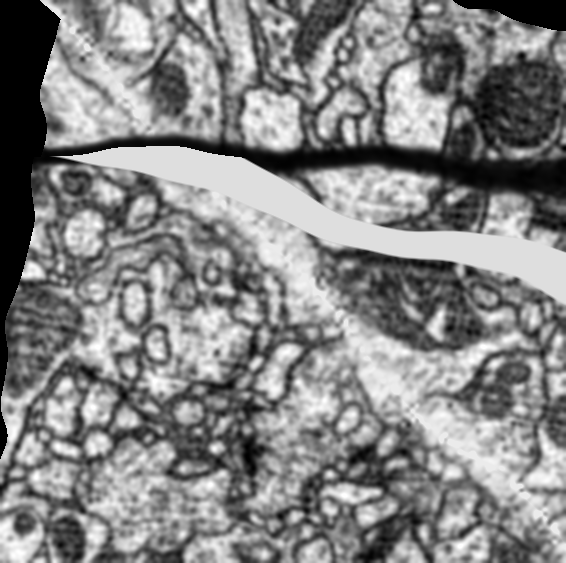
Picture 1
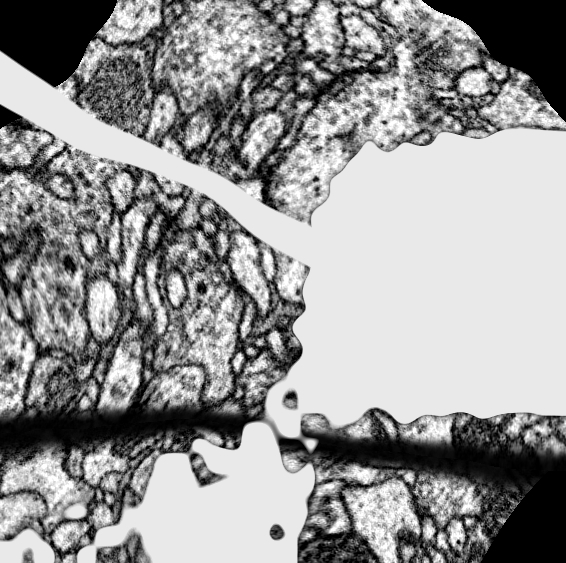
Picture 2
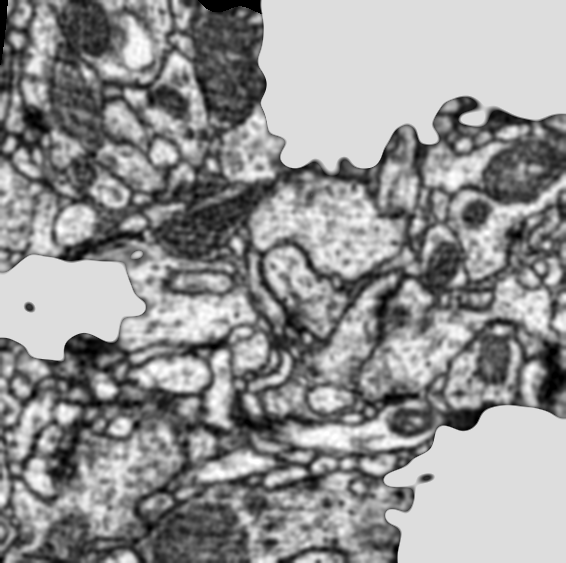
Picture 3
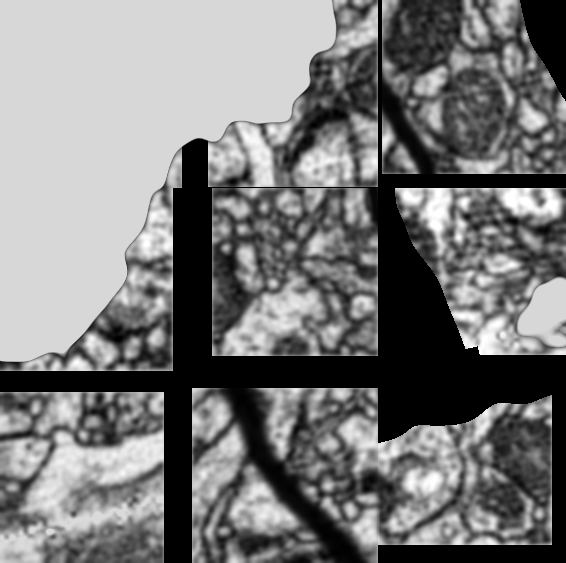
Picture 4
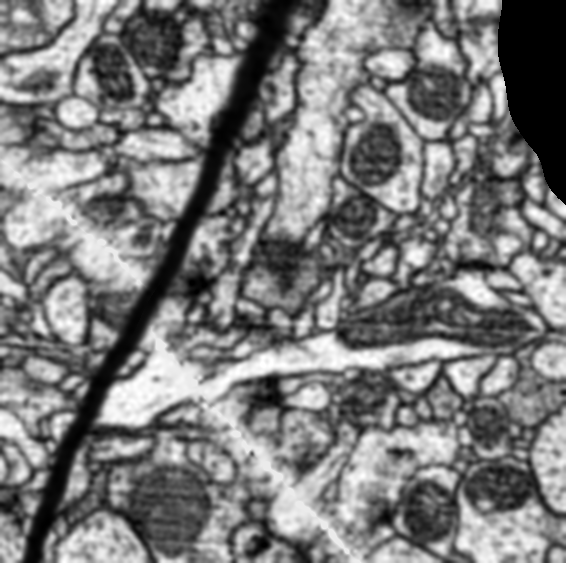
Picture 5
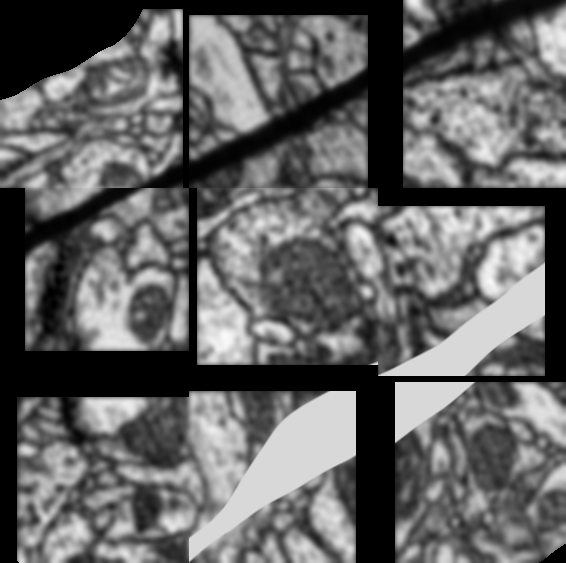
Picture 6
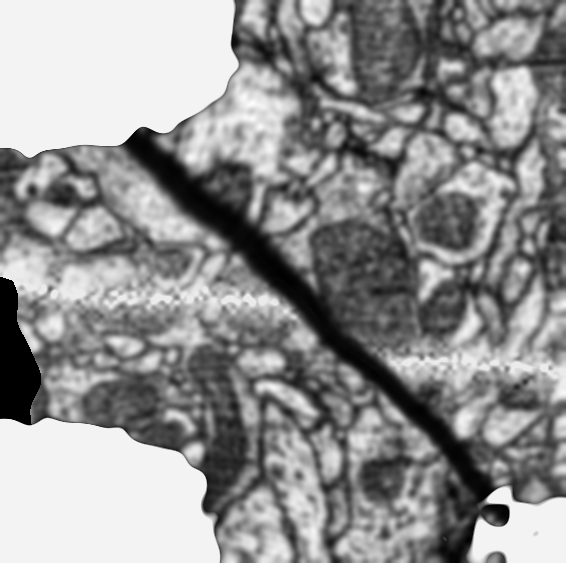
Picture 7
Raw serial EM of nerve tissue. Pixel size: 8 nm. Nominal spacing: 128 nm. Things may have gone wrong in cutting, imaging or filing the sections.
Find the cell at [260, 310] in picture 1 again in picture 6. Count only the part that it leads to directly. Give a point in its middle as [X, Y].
[350, 509]

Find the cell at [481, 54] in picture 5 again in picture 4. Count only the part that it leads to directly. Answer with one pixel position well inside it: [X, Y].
[503, 10]

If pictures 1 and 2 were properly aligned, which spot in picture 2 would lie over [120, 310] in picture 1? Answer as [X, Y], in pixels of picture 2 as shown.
[398, 128]

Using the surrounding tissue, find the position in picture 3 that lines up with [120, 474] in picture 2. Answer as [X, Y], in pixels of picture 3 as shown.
[510, 286]

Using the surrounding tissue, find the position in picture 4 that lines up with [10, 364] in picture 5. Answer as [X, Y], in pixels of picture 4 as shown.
[474, 258]

